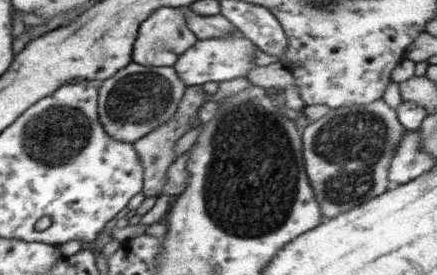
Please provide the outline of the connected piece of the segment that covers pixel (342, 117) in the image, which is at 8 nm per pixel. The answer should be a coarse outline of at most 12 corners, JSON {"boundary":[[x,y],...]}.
{"boundary":[[382,98],[302,130],[324,218],[390,188],[405,128]]}

